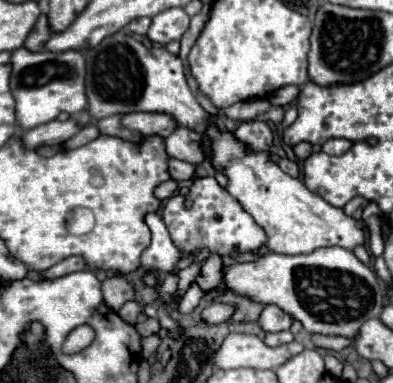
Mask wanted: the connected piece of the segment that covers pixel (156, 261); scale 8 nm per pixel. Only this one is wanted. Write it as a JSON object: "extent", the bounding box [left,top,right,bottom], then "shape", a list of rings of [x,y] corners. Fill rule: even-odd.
{"extent":[140,212,180,270],"shape":[[[150,212],[144,216],[144,222],[152,232],[152,240],[150,246],[140,256],[142,266],[146,270],[172,270],[180,260],[180,256],[178,256],[178,248],[174,248],[170,240],[170,234],[166,232],[166,226],[162,224],[160,214]]]}

